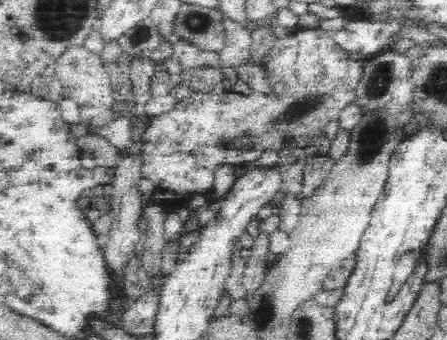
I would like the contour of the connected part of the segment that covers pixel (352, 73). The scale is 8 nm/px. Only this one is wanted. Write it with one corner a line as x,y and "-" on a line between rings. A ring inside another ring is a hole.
320,28
296,29
291,32
290,35
276,39
273,48
261,59
259,65
266,74
266,82
269,86
268,92
259,90
249,95
234,93
232,91
221,92
219,89
214,92
197,92
193,94
193,96
189,96
189,98
177,100
176,105
171,110
150,117
147,128
145,132
143,132
143,136
141,136
141,140
139,140
139,143
141,143
141,178
150,180
155,185
155,189
159,188
170,194
176,192
177,194
181,194
185,199
191,200
194,197
205,196
210,193
214,186
216,171
221,166
231,166
235,168
250,165
251,163
255,163
268,151
273,151
278,154
285,148
287,142
293,142
297,148
303,149
305,146
312,146
316,137
321,134
323,127
329,122
338,121
341,111
347,105
354,102
356,86
363,72
363,59
355,59
347,56
347,52
338,47
333,36

